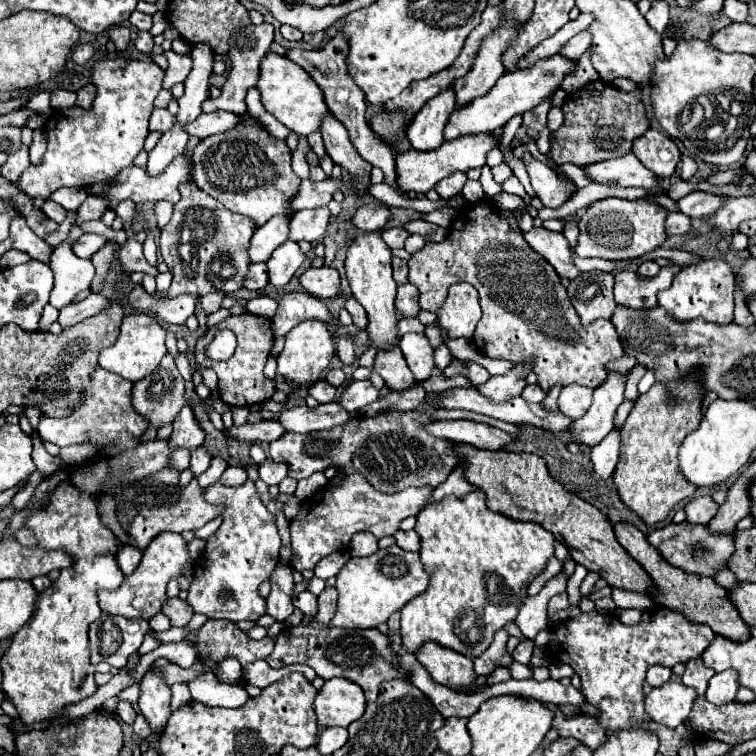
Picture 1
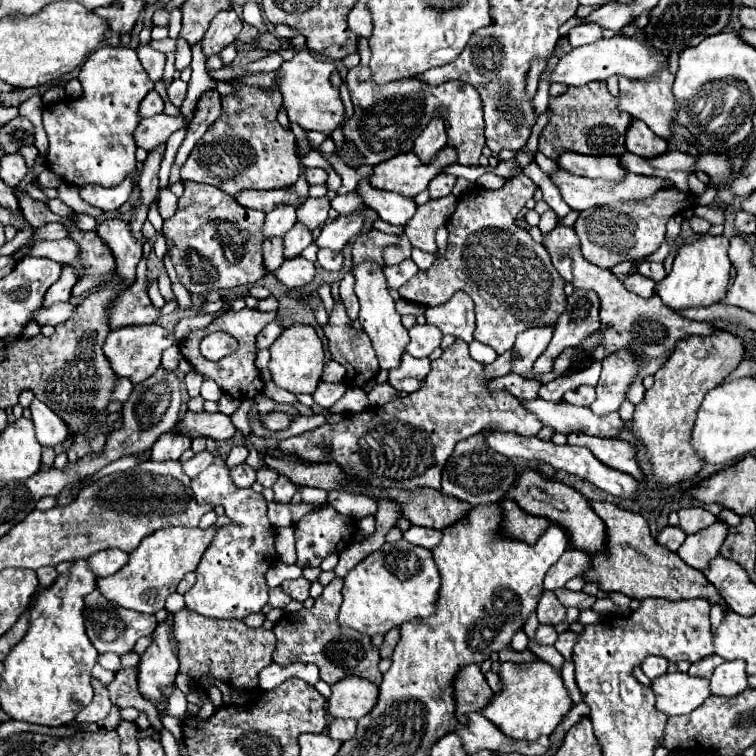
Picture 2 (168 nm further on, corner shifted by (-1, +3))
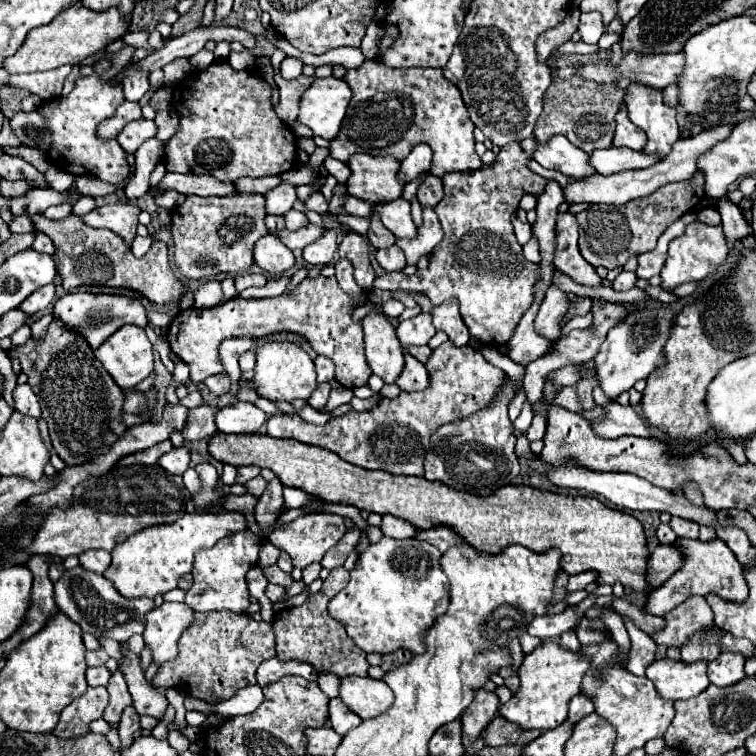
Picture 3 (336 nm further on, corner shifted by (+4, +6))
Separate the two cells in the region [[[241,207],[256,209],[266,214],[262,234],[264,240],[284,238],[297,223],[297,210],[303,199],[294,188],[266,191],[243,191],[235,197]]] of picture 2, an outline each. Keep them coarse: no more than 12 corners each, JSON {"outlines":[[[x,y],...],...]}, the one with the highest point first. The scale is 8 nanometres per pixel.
{"outlines":[[[294,188],[243,191],[235,197],[241,207],[273,211],[280,204],[295,207],[303,199]],[[280,204],[266,214],[264,240],[284,238],[297,210]]]}

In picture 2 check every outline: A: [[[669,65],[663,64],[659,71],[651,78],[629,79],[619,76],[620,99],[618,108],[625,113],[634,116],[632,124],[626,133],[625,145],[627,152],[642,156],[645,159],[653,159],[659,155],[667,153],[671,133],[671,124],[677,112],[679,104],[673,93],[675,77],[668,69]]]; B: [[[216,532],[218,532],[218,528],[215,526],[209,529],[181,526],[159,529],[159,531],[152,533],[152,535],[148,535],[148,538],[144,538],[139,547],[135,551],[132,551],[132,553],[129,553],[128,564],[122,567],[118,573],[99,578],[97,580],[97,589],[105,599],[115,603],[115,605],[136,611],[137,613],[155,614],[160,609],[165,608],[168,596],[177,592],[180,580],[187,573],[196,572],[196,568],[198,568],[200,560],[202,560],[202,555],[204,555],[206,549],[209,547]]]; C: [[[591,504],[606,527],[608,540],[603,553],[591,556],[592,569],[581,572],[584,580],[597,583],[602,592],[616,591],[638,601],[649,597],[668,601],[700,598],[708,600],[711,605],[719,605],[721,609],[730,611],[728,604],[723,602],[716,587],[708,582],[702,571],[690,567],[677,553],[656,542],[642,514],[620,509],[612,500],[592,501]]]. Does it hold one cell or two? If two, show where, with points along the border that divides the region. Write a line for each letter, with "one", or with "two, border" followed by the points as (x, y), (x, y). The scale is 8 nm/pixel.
A: two, border (635, 120), (642, 120), (656, 134), (668, 140)
B: one
C: one

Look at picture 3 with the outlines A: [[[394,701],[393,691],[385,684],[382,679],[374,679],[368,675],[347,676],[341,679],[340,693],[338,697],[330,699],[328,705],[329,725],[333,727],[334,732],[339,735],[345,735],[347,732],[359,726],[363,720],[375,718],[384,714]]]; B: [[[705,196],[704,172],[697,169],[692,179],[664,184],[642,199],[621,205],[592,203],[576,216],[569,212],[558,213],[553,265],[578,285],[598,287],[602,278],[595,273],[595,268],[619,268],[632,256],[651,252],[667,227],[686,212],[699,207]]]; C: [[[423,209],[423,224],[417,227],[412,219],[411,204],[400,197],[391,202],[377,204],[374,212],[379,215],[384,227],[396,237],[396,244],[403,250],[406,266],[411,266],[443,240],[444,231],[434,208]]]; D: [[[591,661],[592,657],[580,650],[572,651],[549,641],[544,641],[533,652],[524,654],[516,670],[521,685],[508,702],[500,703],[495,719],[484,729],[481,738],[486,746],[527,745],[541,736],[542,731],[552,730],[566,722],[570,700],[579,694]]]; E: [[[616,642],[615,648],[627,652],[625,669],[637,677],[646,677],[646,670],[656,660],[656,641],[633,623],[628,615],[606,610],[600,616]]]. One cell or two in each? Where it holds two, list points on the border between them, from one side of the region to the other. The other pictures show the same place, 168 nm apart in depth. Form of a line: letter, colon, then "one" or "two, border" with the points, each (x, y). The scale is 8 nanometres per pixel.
A: two, border (338, 696), (347, 707), (363, 719)
B: two, border (576, 216), (579, 253), (594, 268)
C: two, border (417, 227), (417, 233), (412, 238), (396, 239)
D: two, border (497, 714), (516, 723), (520, 727), (527, 729), (535, 728), (541, 731)
E: two, border (622, 615), (621, 619), (630, 642), (627, 652)

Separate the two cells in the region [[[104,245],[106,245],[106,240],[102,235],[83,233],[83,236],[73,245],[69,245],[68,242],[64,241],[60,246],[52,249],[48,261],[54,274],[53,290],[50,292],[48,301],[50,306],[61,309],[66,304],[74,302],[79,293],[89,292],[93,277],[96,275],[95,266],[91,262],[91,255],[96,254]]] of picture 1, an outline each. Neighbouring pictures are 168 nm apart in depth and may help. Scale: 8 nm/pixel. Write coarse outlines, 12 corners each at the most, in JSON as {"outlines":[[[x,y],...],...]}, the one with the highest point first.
{"outlines":[[[83,233],[71,245],[75,257],[91,259],[104,245],[102,235]],[[68,242],[52,249],[50,306],[61,309],[89,292],[91,259],[75,257]]]}

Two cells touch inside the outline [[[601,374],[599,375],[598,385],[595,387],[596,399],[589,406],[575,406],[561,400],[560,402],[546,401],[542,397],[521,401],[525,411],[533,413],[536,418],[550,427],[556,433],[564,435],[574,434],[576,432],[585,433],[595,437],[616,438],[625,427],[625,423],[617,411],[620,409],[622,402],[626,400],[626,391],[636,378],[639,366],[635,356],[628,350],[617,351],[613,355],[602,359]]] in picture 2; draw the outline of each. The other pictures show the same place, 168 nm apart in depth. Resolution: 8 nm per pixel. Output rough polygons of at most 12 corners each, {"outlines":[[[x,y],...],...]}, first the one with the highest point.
{"outlines":[[[628,350],[601,364],[596,399],[604,416],[620,409],[639,366]],[[542,397],[521,401],[556,433],[616,438],[625,427],[617,412]]]}

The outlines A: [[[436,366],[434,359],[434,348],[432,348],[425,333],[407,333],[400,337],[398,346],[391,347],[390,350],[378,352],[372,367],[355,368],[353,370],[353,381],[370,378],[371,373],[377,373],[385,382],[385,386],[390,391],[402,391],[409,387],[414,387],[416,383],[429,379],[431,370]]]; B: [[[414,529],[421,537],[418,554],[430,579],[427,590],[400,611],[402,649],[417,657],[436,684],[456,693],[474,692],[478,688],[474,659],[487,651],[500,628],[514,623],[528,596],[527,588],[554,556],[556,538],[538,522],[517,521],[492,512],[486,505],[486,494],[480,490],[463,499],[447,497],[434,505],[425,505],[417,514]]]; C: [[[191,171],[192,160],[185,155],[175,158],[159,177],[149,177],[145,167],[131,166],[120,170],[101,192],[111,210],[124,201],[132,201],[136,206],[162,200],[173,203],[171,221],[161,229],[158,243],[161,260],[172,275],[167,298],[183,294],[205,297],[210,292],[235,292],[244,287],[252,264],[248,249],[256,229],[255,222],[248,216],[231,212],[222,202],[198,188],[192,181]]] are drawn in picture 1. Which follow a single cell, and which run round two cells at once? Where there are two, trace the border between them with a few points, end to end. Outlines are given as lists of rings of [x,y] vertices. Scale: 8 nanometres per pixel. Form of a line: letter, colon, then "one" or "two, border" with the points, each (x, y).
A: two, border (398, 344), (411, 373), (418, 381)
B: two, border (415, 654), (426, 642), (436, 642), (473, 659)
C: two, border (191, 181), (185, 181), (177, 188), (179, 198), (174, 205)

